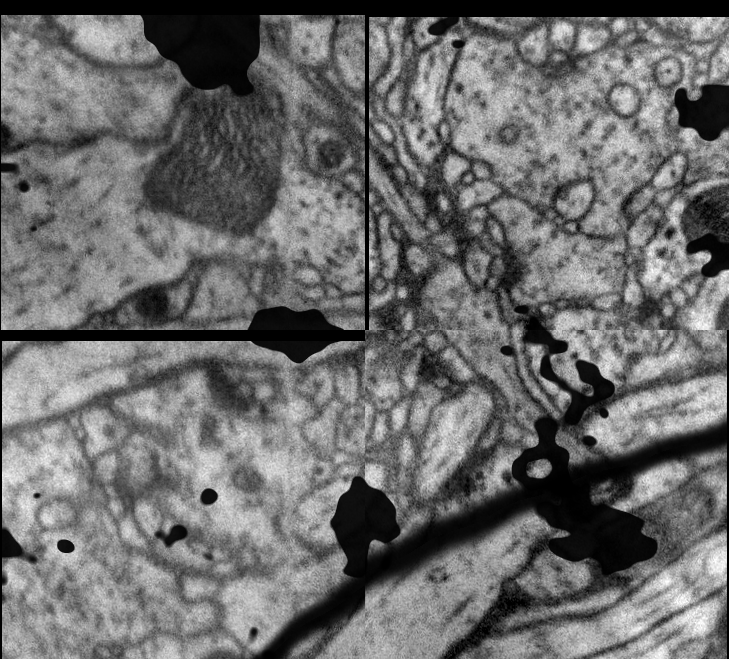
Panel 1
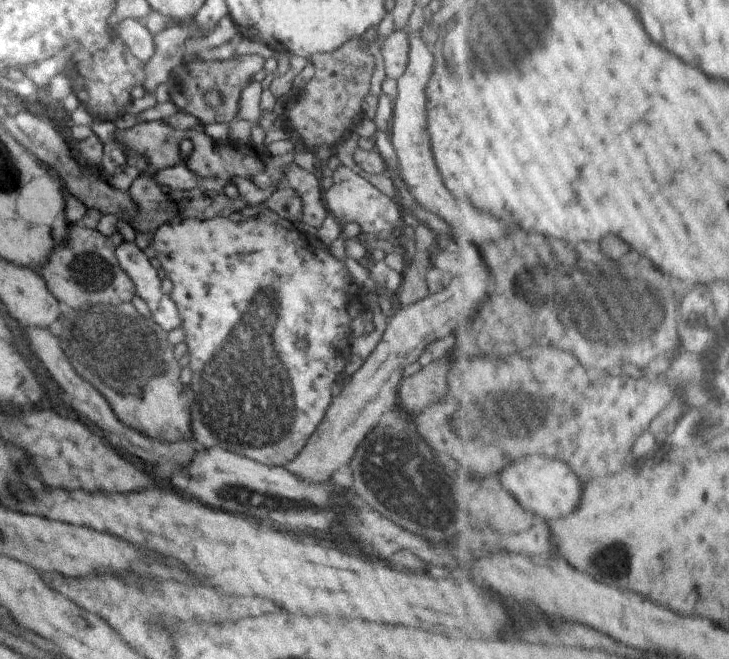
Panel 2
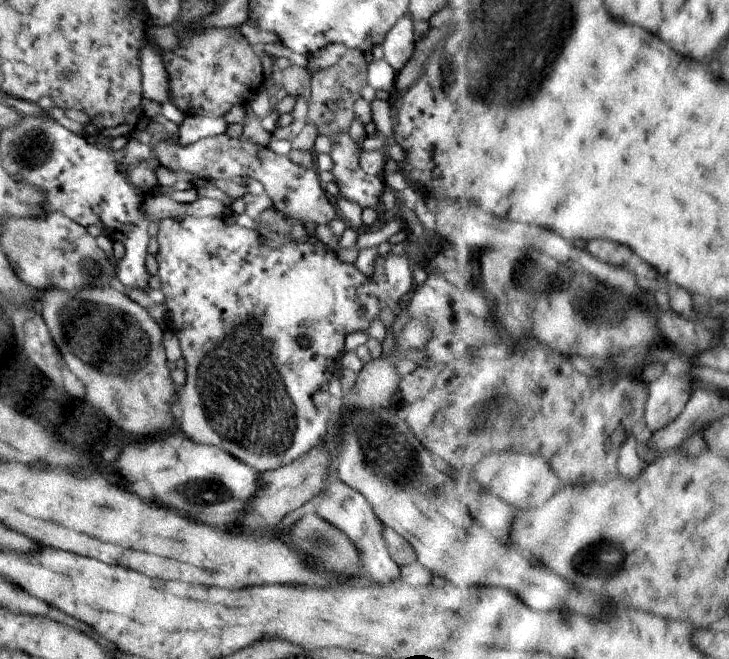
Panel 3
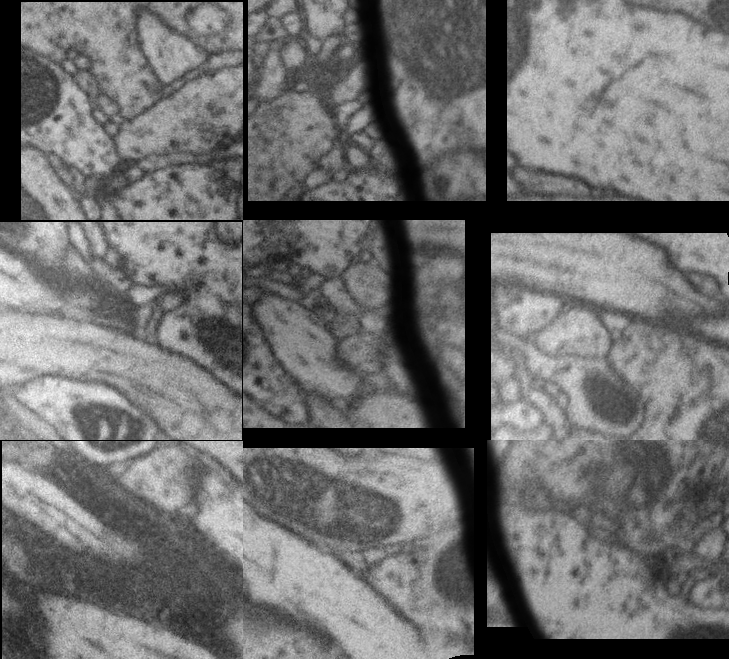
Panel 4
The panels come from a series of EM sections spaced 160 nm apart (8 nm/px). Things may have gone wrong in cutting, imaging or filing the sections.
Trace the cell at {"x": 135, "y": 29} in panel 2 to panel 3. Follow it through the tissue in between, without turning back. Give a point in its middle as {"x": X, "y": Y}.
{"x": 155, "y": 77}

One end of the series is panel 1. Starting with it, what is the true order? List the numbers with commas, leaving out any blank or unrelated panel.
1, 4, 3, 2

